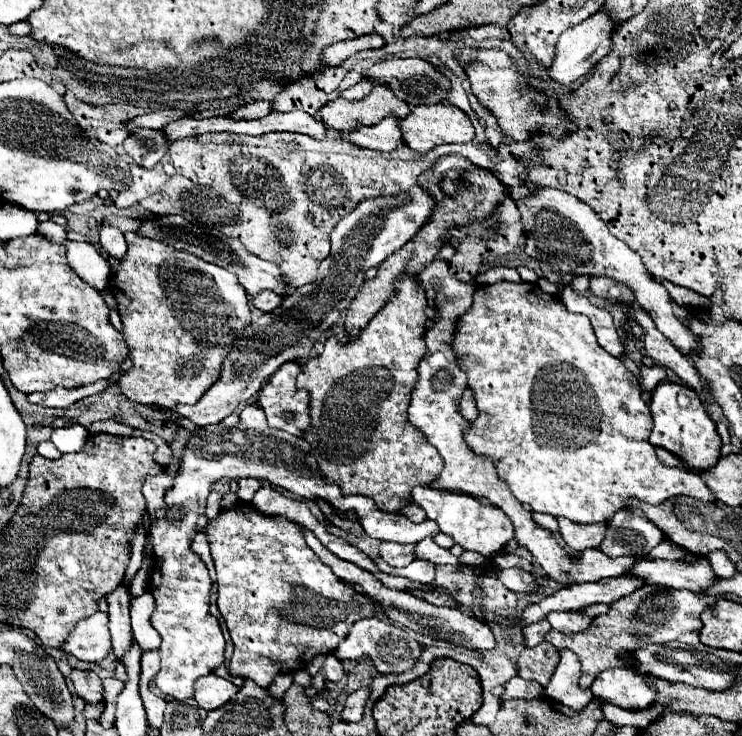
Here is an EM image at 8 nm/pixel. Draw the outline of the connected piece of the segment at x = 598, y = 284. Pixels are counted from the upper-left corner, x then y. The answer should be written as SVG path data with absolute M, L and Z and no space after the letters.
M591 278L591 286L589 286L589 292L599 296L599 298L607 298L607 292L611 286L615 286L617 282L611 280L611 278Z

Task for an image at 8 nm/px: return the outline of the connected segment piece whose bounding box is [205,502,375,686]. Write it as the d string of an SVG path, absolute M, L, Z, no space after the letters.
M237 502L233 510L225 510L217 520L209 522L205 532L217 570L217 606L235 644L235 654L229 662L233 676L251 678L259 686L269 686L279 672L303 670L317 654L333 652L349 634L349 628L357 620L369 618L369 612L375 608L373 602L369 604L369 596L355 592L351 584L345 584L319 560L305 544L301 526L287 518L263 518L251 504Z

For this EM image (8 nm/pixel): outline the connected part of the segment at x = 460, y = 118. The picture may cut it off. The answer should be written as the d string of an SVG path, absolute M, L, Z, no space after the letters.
M453 104L415 106L407 118L399 120L399 130L401 130L403 142L417 152L427 152L433 146L447 144L447 142L471 142L475 136L475 130L473 130L469 116Z

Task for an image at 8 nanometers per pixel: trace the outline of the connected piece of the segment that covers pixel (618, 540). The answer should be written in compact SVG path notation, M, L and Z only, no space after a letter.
M623 508L611 518L607 538L601 542L599 550L611 558L617 556L643 558L663 540L665 540L663 532L653 522L631 514L629 508Z

